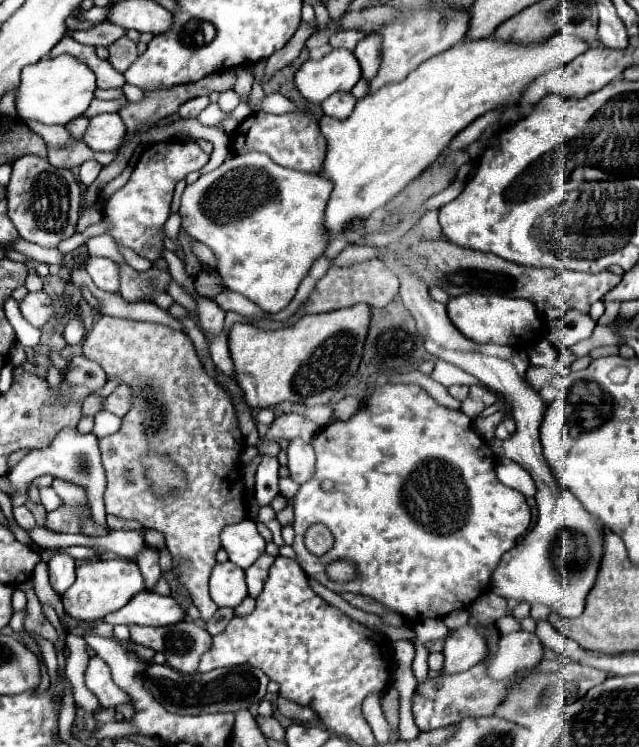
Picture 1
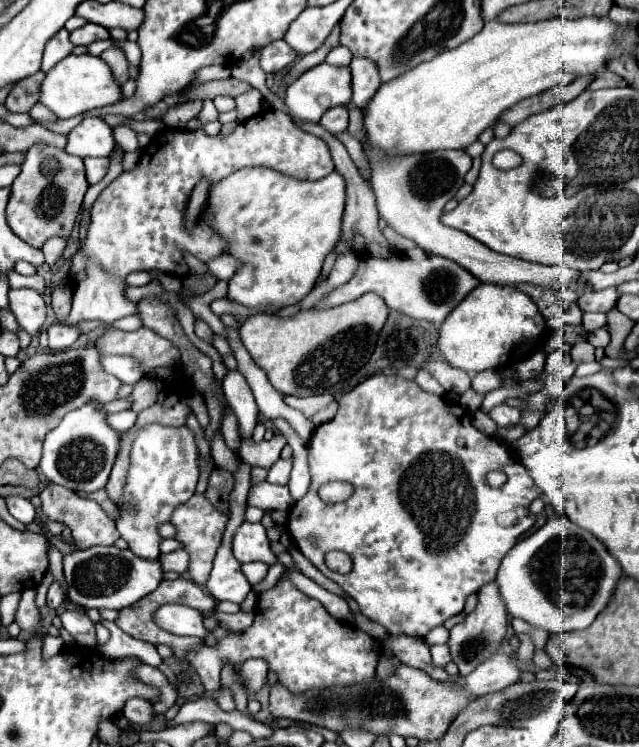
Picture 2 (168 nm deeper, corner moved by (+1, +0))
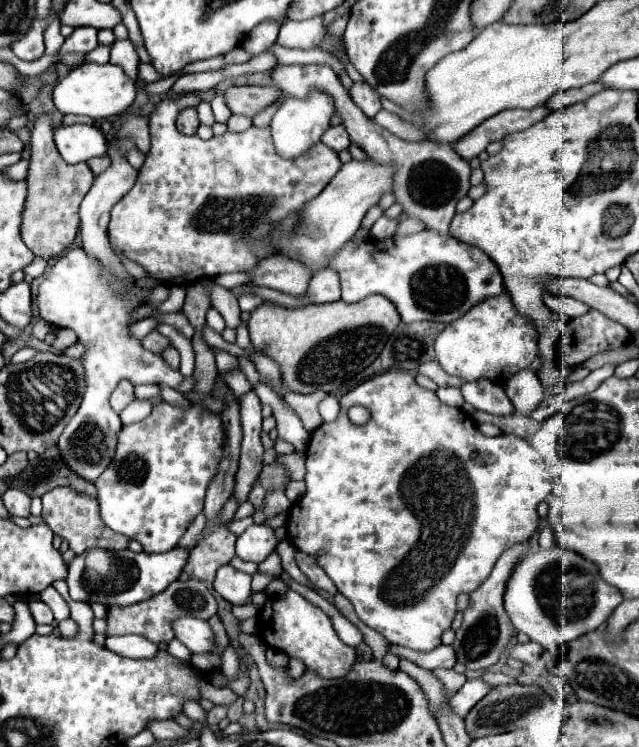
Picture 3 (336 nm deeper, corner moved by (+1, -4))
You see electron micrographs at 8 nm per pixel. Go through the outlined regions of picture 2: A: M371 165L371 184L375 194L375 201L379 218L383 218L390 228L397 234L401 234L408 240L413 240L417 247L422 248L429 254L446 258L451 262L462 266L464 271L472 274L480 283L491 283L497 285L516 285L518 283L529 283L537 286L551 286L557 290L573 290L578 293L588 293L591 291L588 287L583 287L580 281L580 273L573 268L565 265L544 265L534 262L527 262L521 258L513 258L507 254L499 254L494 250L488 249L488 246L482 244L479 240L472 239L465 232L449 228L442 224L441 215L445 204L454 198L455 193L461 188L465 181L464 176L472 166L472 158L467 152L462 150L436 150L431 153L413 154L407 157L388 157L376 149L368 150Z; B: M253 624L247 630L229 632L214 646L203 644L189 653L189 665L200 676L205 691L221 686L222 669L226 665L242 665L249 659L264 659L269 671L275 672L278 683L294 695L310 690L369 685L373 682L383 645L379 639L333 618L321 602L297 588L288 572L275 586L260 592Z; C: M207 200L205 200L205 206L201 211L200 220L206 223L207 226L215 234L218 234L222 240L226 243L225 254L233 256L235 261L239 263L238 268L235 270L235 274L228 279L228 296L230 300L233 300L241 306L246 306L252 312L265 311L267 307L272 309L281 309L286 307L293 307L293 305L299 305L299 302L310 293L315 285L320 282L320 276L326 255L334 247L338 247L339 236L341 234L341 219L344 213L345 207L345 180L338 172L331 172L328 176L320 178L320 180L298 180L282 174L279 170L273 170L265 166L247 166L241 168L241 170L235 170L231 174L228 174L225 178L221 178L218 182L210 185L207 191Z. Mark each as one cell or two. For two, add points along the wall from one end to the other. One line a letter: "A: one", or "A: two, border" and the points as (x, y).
A: one
B: one
C: one

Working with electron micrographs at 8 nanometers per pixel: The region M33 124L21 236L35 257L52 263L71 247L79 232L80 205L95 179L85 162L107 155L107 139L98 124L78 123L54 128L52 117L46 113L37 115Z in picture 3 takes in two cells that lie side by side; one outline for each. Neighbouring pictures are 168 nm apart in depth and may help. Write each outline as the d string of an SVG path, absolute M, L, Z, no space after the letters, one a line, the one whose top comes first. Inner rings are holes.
M49 114L37 115L33 124L30 165L25 178L28 188L21 236L35 257L52 263L74 242L80 229L80 205L92 187L95 177L87 164L67 164L60 156L54 143L55 128Z
M78 123L72 124L72 126L55 128L53 137L58 153L67 164L85 163L90 158L107 155L107 139L105 133L100 131L98 124Z

